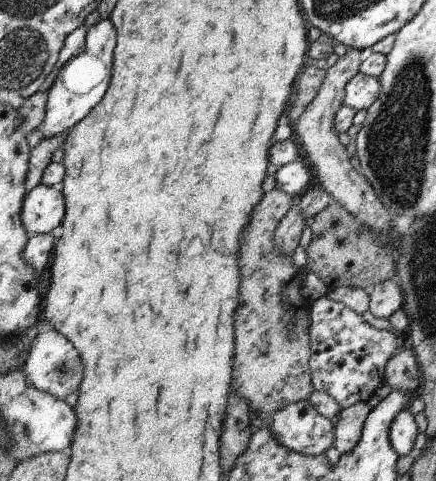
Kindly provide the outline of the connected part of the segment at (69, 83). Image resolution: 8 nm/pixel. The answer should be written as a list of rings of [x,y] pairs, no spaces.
[[[102,19],[89,28],[85,51],[65,65],[65,69],[61,71],[50,89],[47,121],[41,127],[45,138],[72,130],[83,119],[89,117],[91,111],[105,99],[113,79],[115,47],[117,47],[117,27],[113,25],[111,19]]]

